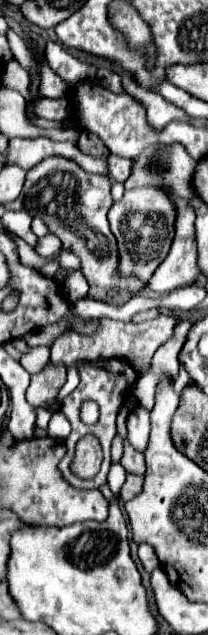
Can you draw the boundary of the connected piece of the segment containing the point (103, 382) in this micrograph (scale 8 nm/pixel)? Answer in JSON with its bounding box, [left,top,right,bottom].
[59,357,139,489]

